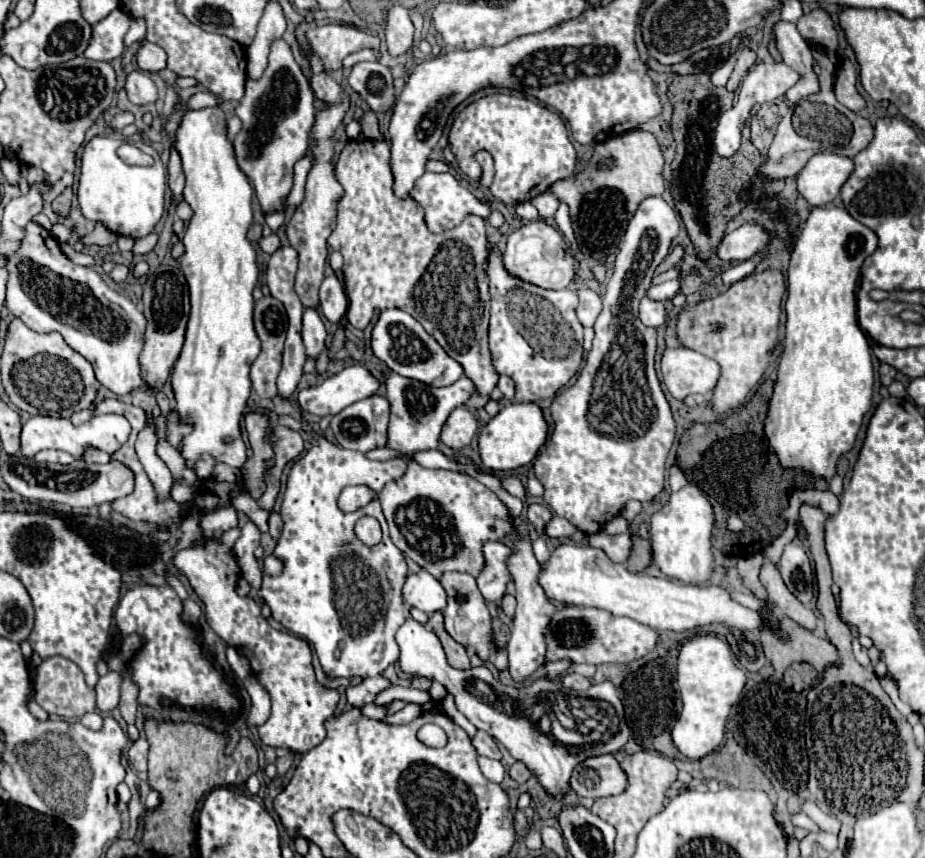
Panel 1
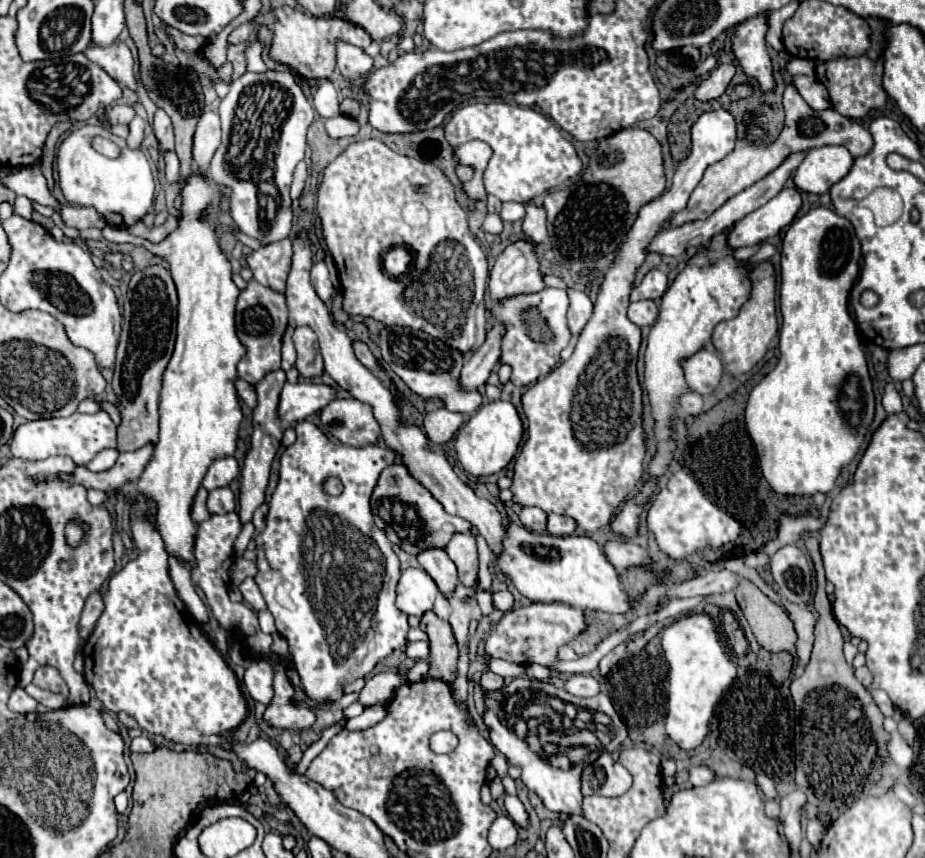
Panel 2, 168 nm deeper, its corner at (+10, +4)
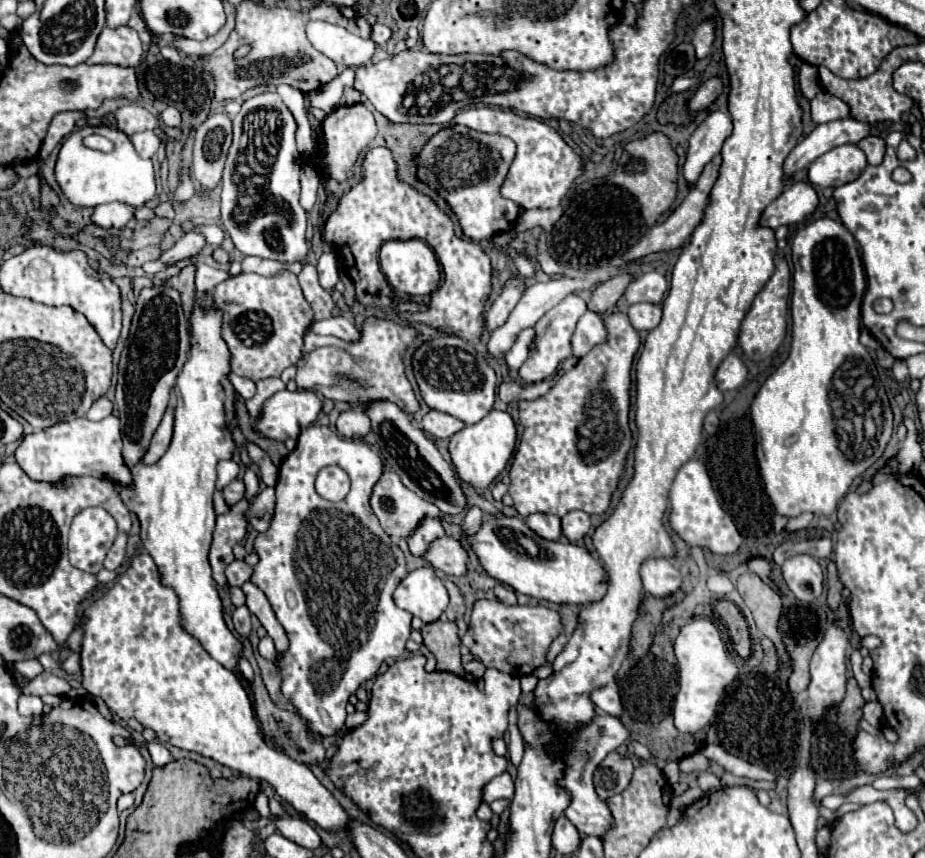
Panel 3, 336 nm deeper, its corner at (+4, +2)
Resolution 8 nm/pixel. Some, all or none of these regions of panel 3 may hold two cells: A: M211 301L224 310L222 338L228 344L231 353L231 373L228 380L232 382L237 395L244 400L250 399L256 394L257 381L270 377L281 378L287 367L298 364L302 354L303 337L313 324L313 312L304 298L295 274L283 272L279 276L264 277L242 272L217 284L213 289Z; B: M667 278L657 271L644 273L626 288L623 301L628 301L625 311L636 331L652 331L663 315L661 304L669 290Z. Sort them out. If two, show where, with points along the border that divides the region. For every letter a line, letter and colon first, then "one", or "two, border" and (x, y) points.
A: two, border (231, 372), (233, 371), (241, 376), (251, 378), (255, 382)
B: two, border (660, 304), (637, 302), (628, 306)

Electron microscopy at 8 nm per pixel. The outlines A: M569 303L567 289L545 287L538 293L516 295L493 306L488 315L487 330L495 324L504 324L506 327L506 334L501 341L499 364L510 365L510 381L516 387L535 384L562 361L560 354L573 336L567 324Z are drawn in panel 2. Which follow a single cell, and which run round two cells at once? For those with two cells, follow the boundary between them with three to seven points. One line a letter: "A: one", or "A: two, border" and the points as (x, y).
A: one

